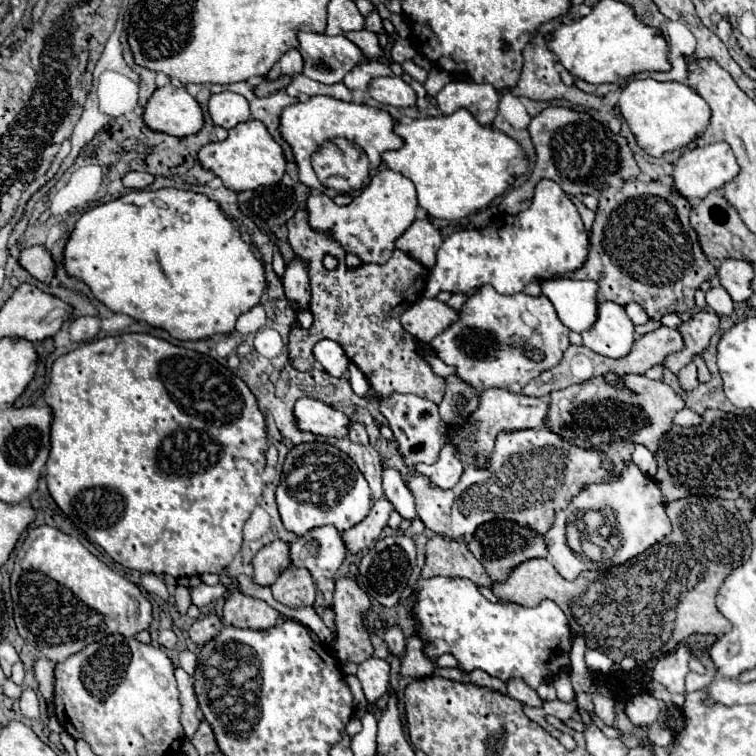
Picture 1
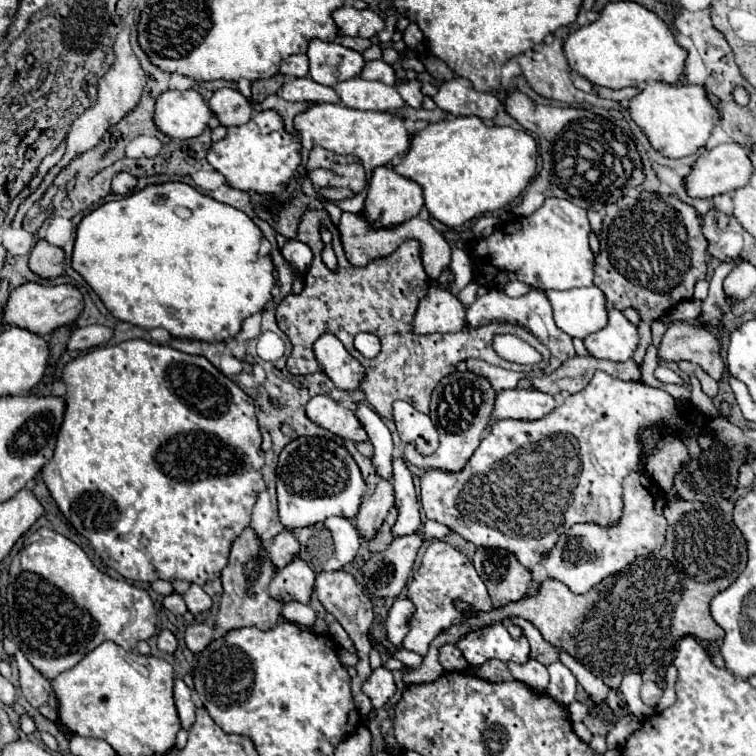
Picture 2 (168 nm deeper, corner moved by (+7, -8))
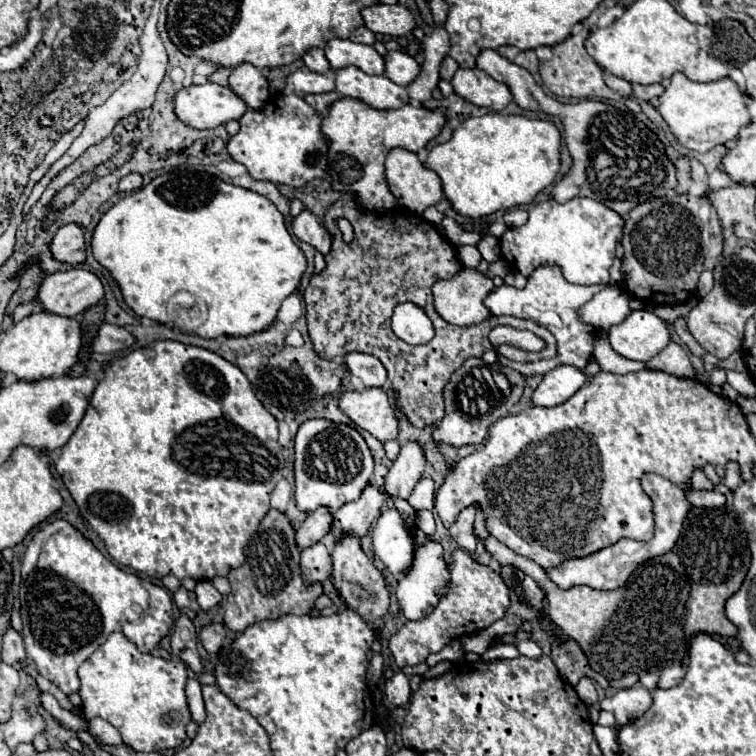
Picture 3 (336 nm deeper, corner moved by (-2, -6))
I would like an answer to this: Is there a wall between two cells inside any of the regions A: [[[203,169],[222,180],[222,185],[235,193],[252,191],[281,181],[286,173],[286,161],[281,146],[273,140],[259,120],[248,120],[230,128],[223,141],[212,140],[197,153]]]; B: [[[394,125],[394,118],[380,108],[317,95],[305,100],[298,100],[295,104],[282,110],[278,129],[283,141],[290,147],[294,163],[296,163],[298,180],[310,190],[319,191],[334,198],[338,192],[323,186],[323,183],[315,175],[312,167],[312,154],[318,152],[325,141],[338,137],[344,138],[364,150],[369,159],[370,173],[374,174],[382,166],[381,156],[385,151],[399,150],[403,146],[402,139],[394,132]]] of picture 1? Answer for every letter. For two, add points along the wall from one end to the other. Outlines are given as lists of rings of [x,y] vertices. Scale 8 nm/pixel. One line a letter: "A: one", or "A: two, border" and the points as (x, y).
A: one
B: one

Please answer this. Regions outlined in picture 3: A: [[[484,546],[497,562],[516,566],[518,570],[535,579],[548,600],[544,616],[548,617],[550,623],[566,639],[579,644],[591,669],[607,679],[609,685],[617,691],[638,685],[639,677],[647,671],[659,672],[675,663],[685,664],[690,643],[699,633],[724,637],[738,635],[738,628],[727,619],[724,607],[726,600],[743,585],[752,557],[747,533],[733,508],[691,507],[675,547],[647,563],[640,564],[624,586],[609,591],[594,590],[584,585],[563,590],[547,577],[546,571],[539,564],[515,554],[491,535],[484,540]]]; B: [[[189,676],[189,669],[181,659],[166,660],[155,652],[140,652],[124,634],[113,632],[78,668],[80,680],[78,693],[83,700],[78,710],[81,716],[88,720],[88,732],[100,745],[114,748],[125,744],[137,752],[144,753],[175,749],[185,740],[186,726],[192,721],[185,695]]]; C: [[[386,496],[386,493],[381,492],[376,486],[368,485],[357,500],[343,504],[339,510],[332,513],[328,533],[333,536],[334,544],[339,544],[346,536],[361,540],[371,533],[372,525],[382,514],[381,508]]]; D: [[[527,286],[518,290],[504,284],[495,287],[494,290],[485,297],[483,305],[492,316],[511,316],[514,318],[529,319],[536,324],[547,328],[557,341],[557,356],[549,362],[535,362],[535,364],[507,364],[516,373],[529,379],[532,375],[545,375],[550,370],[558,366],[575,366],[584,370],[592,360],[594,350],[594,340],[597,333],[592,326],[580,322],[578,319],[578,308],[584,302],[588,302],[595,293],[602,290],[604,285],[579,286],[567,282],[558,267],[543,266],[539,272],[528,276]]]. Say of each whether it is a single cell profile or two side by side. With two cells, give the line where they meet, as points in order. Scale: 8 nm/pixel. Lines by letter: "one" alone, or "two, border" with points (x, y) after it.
A: one
B: two, border (88, 721), (96, 716), (108, 721), (118, 731), (124, 743)
C: one
D: one

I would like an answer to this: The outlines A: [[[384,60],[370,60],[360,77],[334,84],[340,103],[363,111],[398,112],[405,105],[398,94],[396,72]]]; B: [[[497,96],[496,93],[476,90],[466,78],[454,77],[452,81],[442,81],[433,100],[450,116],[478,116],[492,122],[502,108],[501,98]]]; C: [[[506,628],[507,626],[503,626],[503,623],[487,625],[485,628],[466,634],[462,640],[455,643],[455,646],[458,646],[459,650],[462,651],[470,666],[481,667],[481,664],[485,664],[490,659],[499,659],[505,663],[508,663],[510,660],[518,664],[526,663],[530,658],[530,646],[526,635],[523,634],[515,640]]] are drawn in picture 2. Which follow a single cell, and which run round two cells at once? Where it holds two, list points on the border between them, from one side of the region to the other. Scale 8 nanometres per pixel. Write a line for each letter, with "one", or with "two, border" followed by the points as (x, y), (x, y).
A: two, border (360, 77), (382, 81), (387, 85), (394, 85)
B: one
C: one

